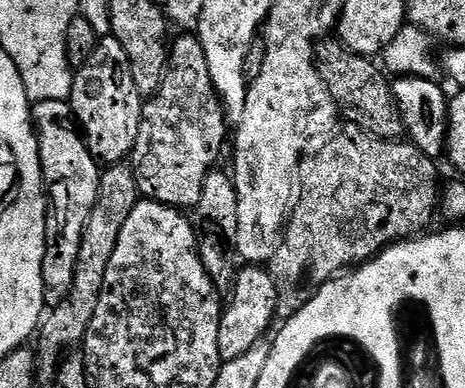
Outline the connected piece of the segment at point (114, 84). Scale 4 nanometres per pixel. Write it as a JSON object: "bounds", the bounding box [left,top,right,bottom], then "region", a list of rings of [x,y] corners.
{"bounds":[68,35,143,167],"region":[[[105,35],[98,40],[95,51],[91,51],[91,59],[73,74],[68,102],[73,107],[85,146],[96,161],[108,167],[130,156],[139,135],[143,98],[135,87],[135,79],[131,79],[131,63],[119,39]]]}

